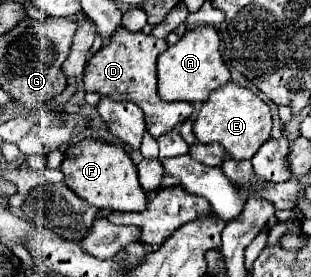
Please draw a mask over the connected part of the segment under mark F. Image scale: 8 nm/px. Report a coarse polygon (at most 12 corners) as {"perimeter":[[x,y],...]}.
{"perimeter":[[68,146],[60,172],[96,208],[142,212],[148,200],[122,146]]}

